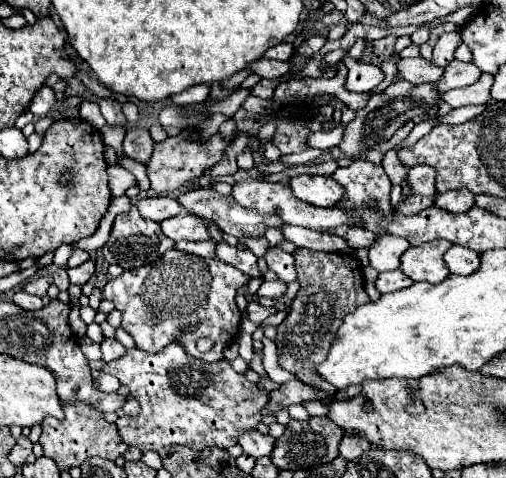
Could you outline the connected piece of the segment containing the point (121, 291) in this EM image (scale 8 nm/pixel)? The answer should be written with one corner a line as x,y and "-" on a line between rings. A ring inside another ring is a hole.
169,249
155,265
145,265
133,271
123,271
103,287
103,299
115,303
123,313
121,327
133,337
137,349
147,353
163,351
171,341
181,341
187,353
203,361
223,359
223,347
239,333
241,311
235,305
237,289
247,285
249,277
239,269
221,263
219,259
197,257
177,249
-
197,321
199,325
183,333
181,325
-
201,337
211,337
215,347
207,353
197,351
195,343

